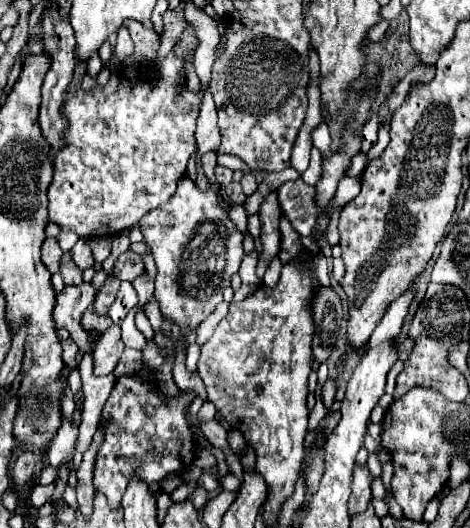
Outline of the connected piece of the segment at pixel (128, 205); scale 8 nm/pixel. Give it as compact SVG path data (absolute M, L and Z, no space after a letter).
M173 51L167 55L167 59L163 59L161 63L161 77L159 79L137 79L137 81L129 81L129 79L123 79L121 75L111 75L109 83L105 87L95 87L93 91L83 91L83 89L77 89L75 95L65 95L65 117L69 121L69 127L65 131L65 139L67 139L67 145L63 151L57 153L55 157L55 175L53 175L53 181L49 185L49 191L47 191L47 197L49 197L49 221L57 223L61 229L73 229L79 237L83 239L89 239L89 237L101 237L101 235L113 235L113 233L119 233L119 231L125 231L125 229L131 229L131 227L137 227L141 217L153 209L157 209L161 203L169 201L175 193L175 187L177 187L177 181L183 177L185 169L187 169L187 161L189 157L195 153L195 121L197 121L197 115L199 115L199 105L201 105L201 99L203 99L203 91L199 95L191 93L191 91L183 91L181 97L177 97L175 89L177 85L181 83L181 77L179 77L179 71L181 71L181 59L173 55Z

